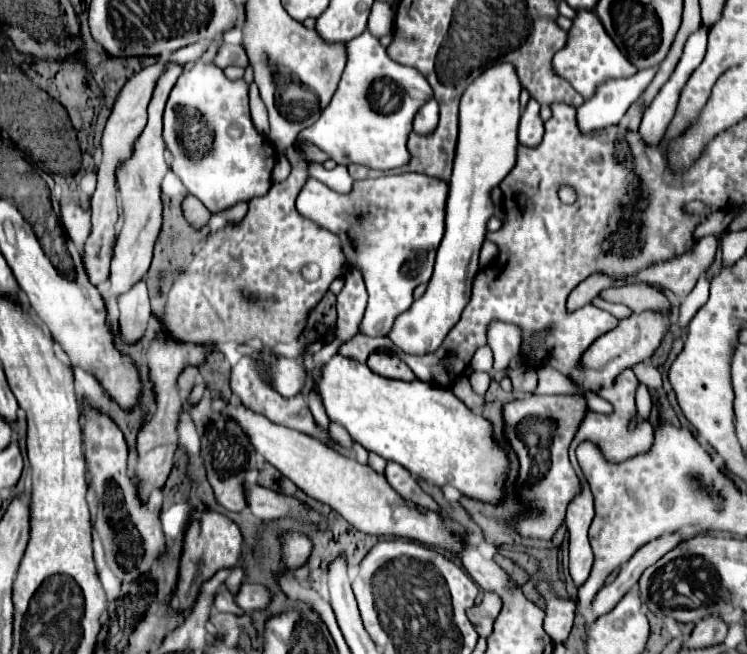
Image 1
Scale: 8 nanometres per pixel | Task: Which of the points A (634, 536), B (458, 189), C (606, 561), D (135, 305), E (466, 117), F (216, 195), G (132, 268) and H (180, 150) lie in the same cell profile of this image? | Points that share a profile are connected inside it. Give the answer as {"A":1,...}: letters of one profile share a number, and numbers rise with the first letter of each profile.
{"A":1,"B":2,"C":1,"D":3,"E":2,"F":4,"G":5,"H":4}

